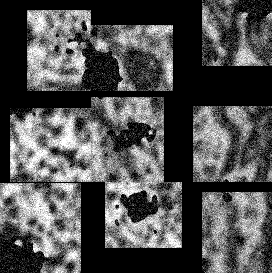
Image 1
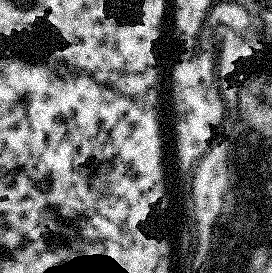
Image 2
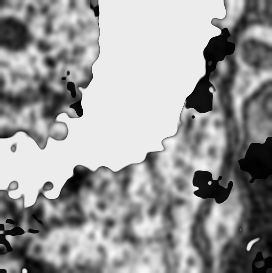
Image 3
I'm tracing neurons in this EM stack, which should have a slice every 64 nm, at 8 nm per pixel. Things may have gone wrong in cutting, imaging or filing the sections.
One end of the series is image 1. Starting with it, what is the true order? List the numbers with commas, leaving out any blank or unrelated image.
1, 2, 3

